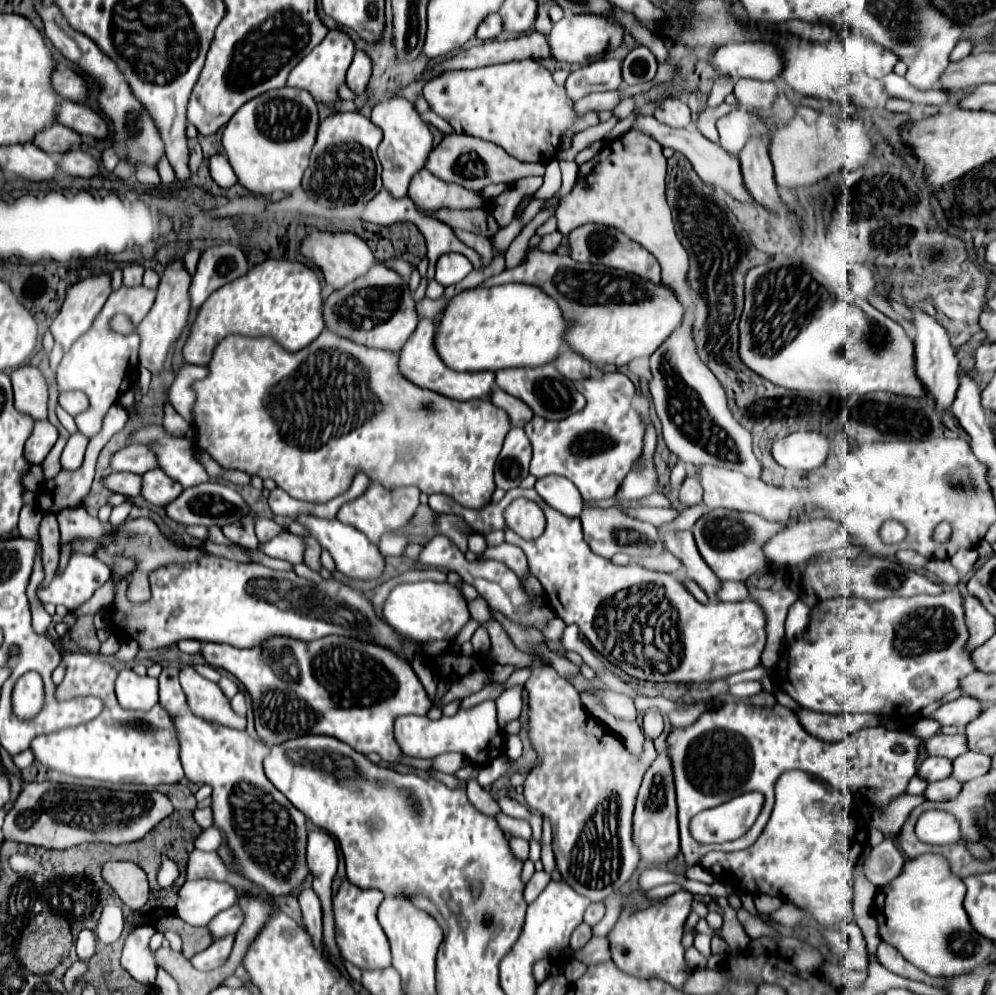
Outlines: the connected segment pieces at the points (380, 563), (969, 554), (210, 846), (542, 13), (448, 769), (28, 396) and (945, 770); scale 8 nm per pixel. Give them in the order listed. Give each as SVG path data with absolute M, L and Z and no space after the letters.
M300 515L294 521L306 525L310 529L310 533L324 545L324 549L330 551L330 555L336 561L336 569L350 577L350 579L378 579L384 573L384 555L380 553L378 545L370 543L366 539L366 535L362 535L360 531L356 531L350 525L340 523L338 519L318 519L318 517L308 517L308 515Z
M960 549L954 553L954 557L950 559L950 563L960 571L960 575L968 575L974 569L974 563L978 559L976 549Z
M208 827L196 837L194 845L196 845L196 849L202 849L202 851L216 851L222 845L222 839L224 839L224 835L216 827Z
M540 3L540 9L538 9L538 17L536 17L534 29L536 29L538 33L544 33L544 35L548 35L550 29L552 29L552 21L550 21L550 17L548 17L548 7L542 5L542 3Z
M446 753L446 755L440 755L434 759L436 771L450 773L450 775L454 775L464 765L468 765L468 759L464 755L456 755L456 753Z
M34 365L18 367L10 373L14 387L16 407L36 421L46 419L46 401L48 401L48 385L42 371Z
M926 757L920 765L916 775L928 783L932 781L940 781L946 779L950 775L950 761L942 759L942 757Z

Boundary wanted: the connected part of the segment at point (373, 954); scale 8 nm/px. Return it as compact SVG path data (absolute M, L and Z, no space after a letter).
M342 881L336 895L334 895L334 915L336 915L336 943L340 947L340 953L344 957L344 961L352 963L354 967L362 969L362 971L370 971L370 969L386 969L390 967L390 945L388 945L388 937L384 935L378 919L376 919L376 909L382 903L384 893L380 889L360 889L356 885L352 885L350 881Z

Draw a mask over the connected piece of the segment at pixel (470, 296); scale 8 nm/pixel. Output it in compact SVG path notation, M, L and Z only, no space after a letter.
M534 285L474 287L454 295L438 317L434 347L456 371L496 371L504 367L538 367L552 363L564 345L568 323L554 299Z

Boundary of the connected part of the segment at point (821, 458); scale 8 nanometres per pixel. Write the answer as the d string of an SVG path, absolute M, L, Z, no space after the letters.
M798 431L774 441L770 447L770 455L778 465L786 469L810 471L826 461L830 449L832 443L828 437L816 431Z

